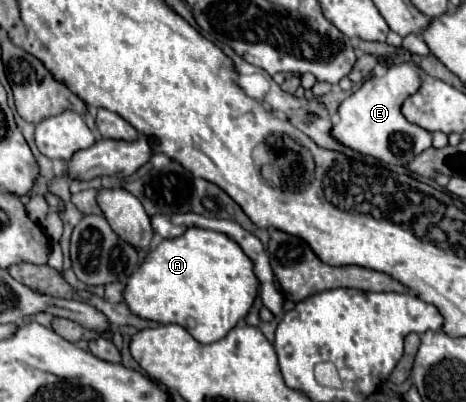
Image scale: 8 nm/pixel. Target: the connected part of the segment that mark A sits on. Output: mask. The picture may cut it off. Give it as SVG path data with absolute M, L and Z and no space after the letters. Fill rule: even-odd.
M188 228L182 236L162 240L148 252L144 264L128 280L124 300L136 316L158 324L180 324L198 342L210 344L222 340L240 318L246 318L258 294L260 280L252 270L252 260L228 234Z

